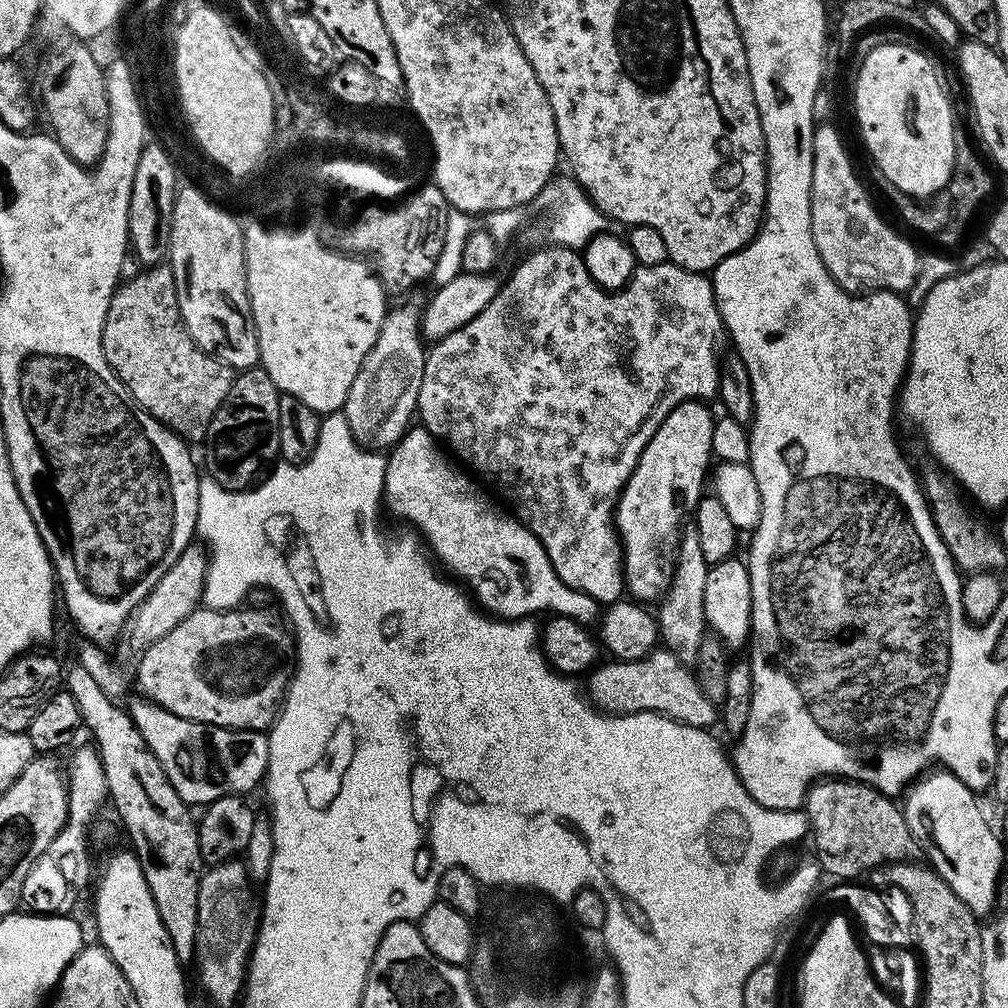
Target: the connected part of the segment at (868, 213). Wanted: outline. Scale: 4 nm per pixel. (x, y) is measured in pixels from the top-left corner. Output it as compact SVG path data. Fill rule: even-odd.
M824 122L817 127L812 139L814 150L814 178L812 179L812 233L814 246L818 246L818 254L830 270L834 282L847 292L863 294L866 292L898 292L907 293L915 282L918 253L912 249L908 240L903 240L882 217L876 213L874 205L868 201L856 172L852 169L852 160L844 149L844 140L832 122Z

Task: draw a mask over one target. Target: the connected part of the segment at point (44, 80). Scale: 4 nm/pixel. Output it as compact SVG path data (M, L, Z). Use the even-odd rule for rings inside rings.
M64 38L60 45L40 64L40 96L52 123L51 135L64 152L79 164L94 166L102 158L108 127L110 106L104 81L106 72L96 61L96 56L87 48L87 43L76 38Z

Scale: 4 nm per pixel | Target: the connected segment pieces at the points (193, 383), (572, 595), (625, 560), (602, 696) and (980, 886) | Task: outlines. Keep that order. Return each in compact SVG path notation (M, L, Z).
M161 262L145 267L137 276L123 281L112 293L112 301L104 319L102 330L102 350L114 375L126 386L126 390L136 399L136 404L148 412L159 424L176 433L185 442L203 441L206 430L234 379L234 369L217 360L215 356L203 352L190 338L180 320L178 294L171 267Z
M409 427L386 456L383 507L387 511L389 508L398 519L409 520L413 524L409 525L422 537L431 555L445 569L448 567L453 572L451 575L466 586L473 601L485 613L502 620L523 620L535 617L535 612L544 612L549 608L549 613L569 616L585 626L595 625L602 615L600 603L573 588L567 588L558 574L554 574L554 566L540 539L525 524L520 523L519 519L513 518L507 511L499 512L490 501L483 500L476 489L477 481L467 471L455 472L452 469L453 461L446 452L444 457L443 451L445 449L438 443L437 437L432 436L425 428Z
M687 400L679 404L674 410L670 410L670 414L666 414L666 418L662 422L662 426L658 426L658 430L650 438L650 442L646 442L646 446L642 450L642 454L638 458L638 462L634 466L634 470L630 474L630 478L625 482L623 490L616 497L616 510L614 513L614 531L620 541L622 549L622 571L624 574L624 586L627 595L637 602L653 602L659 601L672 585L672 576L676 572L676 554L680 551L680 538L682 529L685 527L684 519L691 517L696 511L696 503L699 502L704 488L704 475L709 475L710 466L708 468L708 460L713 459L712 439L714 438L714 426L716 420L712 412L708 409L709 405L702 400Z
M657 650L634 662L613 659L608 663L612 664L601 663L593 668L587 677L586 692L595 707L609 714L659 712L695 728L711 729L712 723L717 723L717 701L704 695L699 679L688 673L691 672L689 665L674 658L667 650Z
M932 770L907 789L902 807L910 830L920 843L921 853L928 855L927 863L977 918L984 918L997 907L996 891L1000 888L1006 848L997 829L988 825L976 800L979 800L977 793L952 772Z

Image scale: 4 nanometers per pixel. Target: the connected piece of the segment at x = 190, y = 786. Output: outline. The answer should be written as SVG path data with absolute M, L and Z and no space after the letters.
M136 698L130 713L134 726L146 738L146 746L154 750L154 758L162 762L162 770L166 770L166 778L170 778L170 786L178 790L178 794L189 806L207 806L223 796L239 796L248 794L252 787L259 785L268 770L268 738L264 732L246 732L231 728L219 728L209 724L199 724L186 718L178 718L151 700Z

